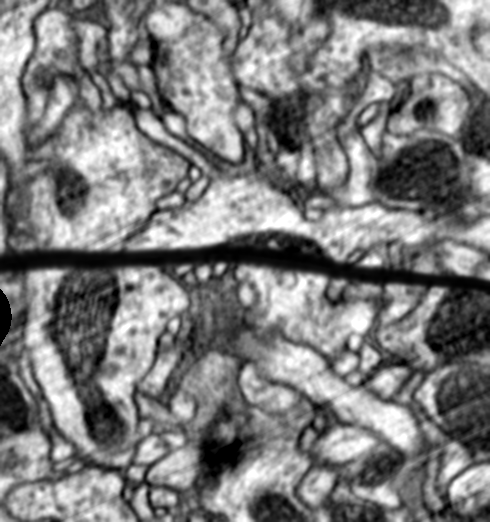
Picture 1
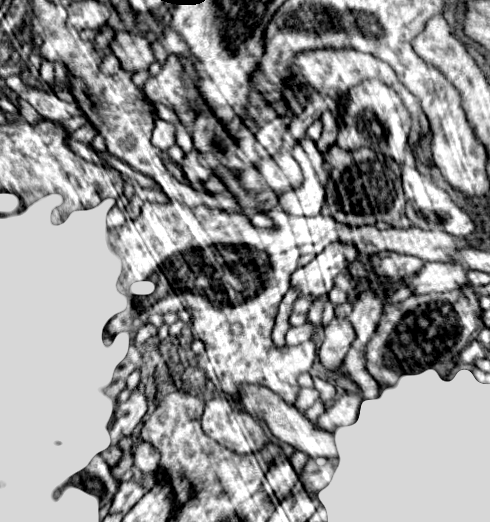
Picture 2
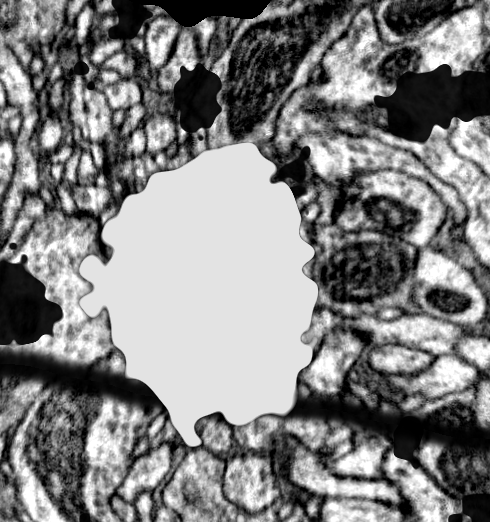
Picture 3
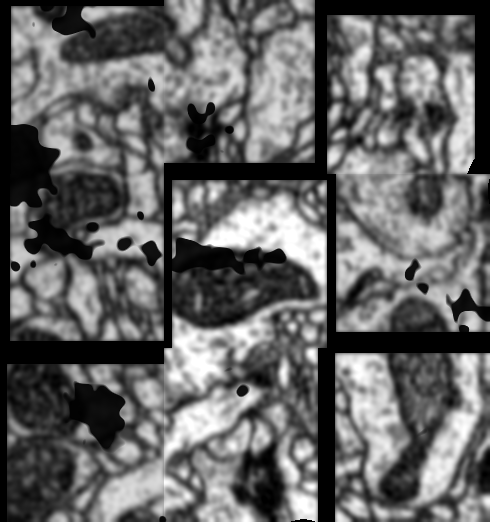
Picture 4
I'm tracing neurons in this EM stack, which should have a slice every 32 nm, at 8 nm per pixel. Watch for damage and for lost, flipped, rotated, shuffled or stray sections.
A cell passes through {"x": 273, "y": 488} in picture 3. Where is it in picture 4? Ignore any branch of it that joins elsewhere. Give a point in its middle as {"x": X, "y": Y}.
{"x": 238, "y": 441}

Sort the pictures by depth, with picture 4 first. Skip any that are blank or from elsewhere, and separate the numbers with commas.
4, 1, 2, 3

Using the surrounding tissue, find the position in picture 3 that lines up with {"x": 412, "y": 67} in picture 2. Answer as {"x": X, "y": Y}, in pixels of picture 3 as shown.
{"x": 445, "y": 162}

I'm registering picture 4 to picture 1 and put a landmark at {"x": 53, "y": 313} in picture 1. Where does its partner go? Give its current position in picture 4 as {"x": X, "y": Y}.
{"x": 452, "y": 378}

